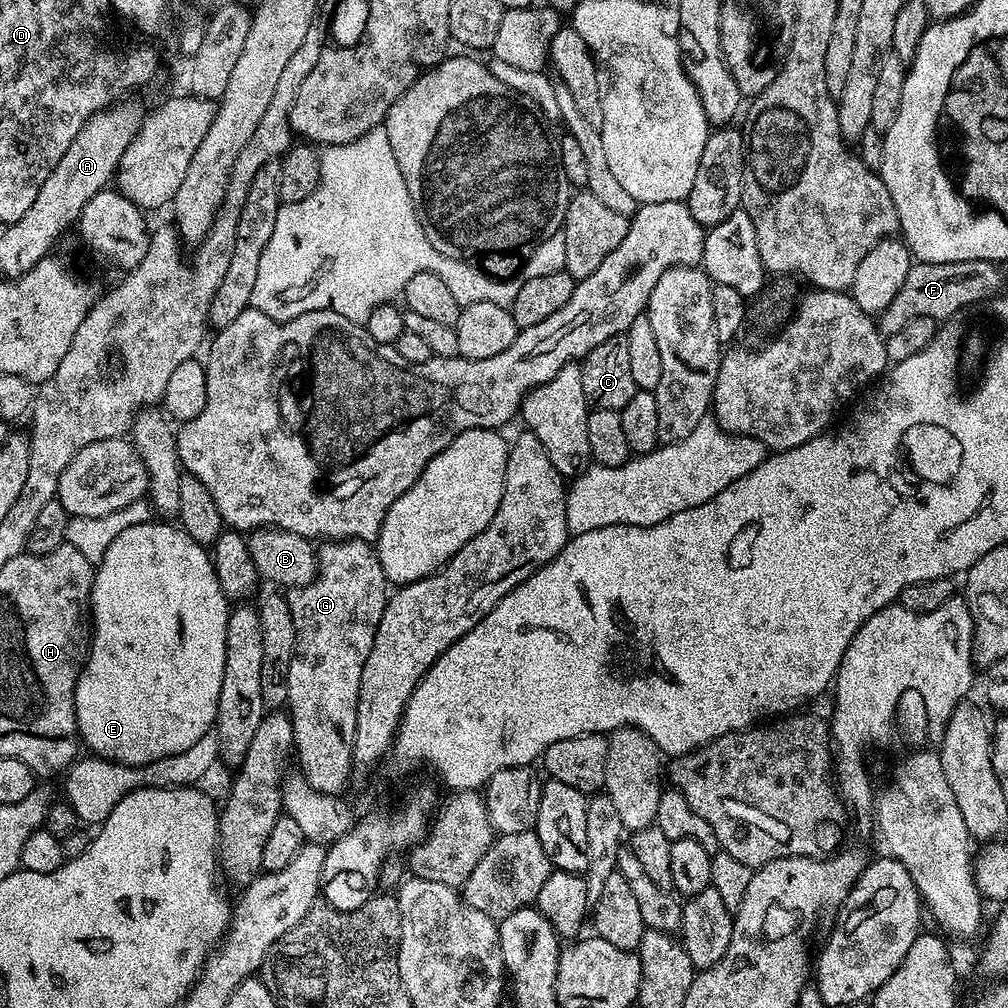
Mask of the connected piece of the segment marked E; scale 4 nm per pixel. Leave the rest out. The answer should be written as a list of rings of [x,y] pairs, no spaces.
[[[157,522],[139,524],[138,526],[130,526],[130,530],[122,530],[122,534],[118,534],[118,538],[114,538],[114,542],[110,542],[110,550],[106,550],[102,562],[95,565],[96,577],[92,583],[92,594],[90,597],[92,602],[92,642],[88,650],[88,658],[84,662],[84,669],[80,672],[80,677],[78,678],[78,686],[74,690],[76,731],[82,741],[83,747],[85,749],[88,748],[87,751],[91,753],[91,755],[101,756],[104,760],[113,760],[119,764],[129,764],[130,766],[142,766],[150,762],[158,762],[158,758],[170,758],[170,754],[182,754],[182,750],[190,750],[190,746],[194,746],[194,742],[198,742],[198,738],[202,738],[208,732],[213,731],[216,715],[218,714],[218,694],[222,690],[222,670],[226,666],[226,626],[228,625],[230,601],[228,597],[222,594],[222,586],[218,586],[218,574],[212,565],[212,557],[209,549],[205,547],[205,545],[194,542],[194,538],[190,538],[190,534],[175,523],[156,523]]]

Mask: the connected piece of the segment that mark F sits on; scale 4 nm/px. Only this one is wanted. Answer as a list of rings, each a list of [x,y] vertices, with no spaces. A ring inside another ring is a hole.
[[[967,260],[966,262],[946,262],[945,264],[913,263],[912,269],[906,274],[906,282],[902,282],[902,290],[898,290],[898,294],[894,294],[894,302],[890,302],[890,306],[886,306],[886,310],[879,313],[880,335],[887,338],[890,334],[902,330],[902,326],[906,326],[906,322],[911,322],[914,318],[925,316],[934,318],[937,322],[943,322],[963,313],[960,312],[963,308],[968,308],[971,304],[978,303],[979,300],[991,301],[1001,291],[1000,272],[996,268],[999,267],[991,260]]]

